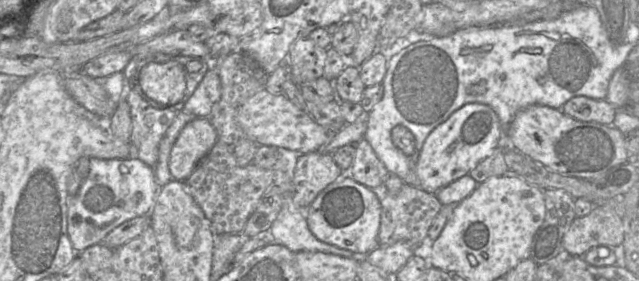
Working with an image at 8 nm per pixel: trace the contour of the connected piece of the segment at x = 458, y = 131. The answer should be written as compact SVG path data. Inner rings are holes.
M481 103L462 106L425 139L415 162L420 188L436 194L441 188L469 174L501 145L503 136L503 126L490 106Z

